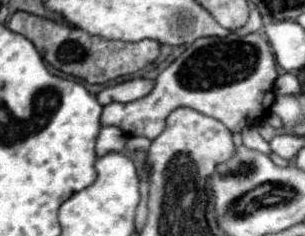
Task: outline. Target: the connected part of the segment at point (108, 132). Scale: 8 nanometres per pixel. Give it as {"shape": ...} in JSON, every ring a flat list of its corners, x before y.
{"shape":[[102,127,98,141,96,141,96,155,102,157,112,151,124,151,126,135,118,127]]}

